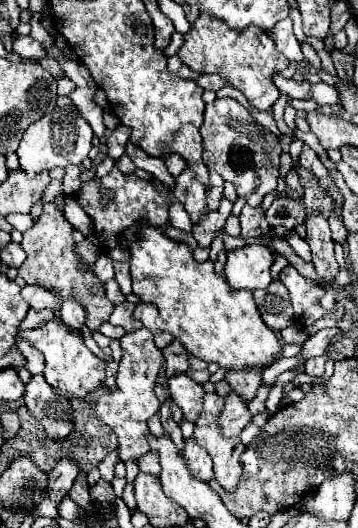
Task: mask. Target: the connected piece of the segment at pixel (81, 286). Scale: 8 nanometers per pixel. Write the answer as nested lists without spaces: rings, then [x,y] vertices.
[[[43,204],[43,214],[33,222],[29,230],[23,232],[21,248],[27,252],[25,264],[19,268],[19,276],[27,284],[45,286],[55,292],[61,300],[75,298],[85,308],[85,324],[89,330],[99,330],[103,322],[109,320],[113,312],[113,302],[105,296],[103,284],[97,280],[93,272],[81,272],[77,266],[75,256],[75,242],[73,242],[73,226],[67,222],[63,212],[55,208],[55,204]]]

